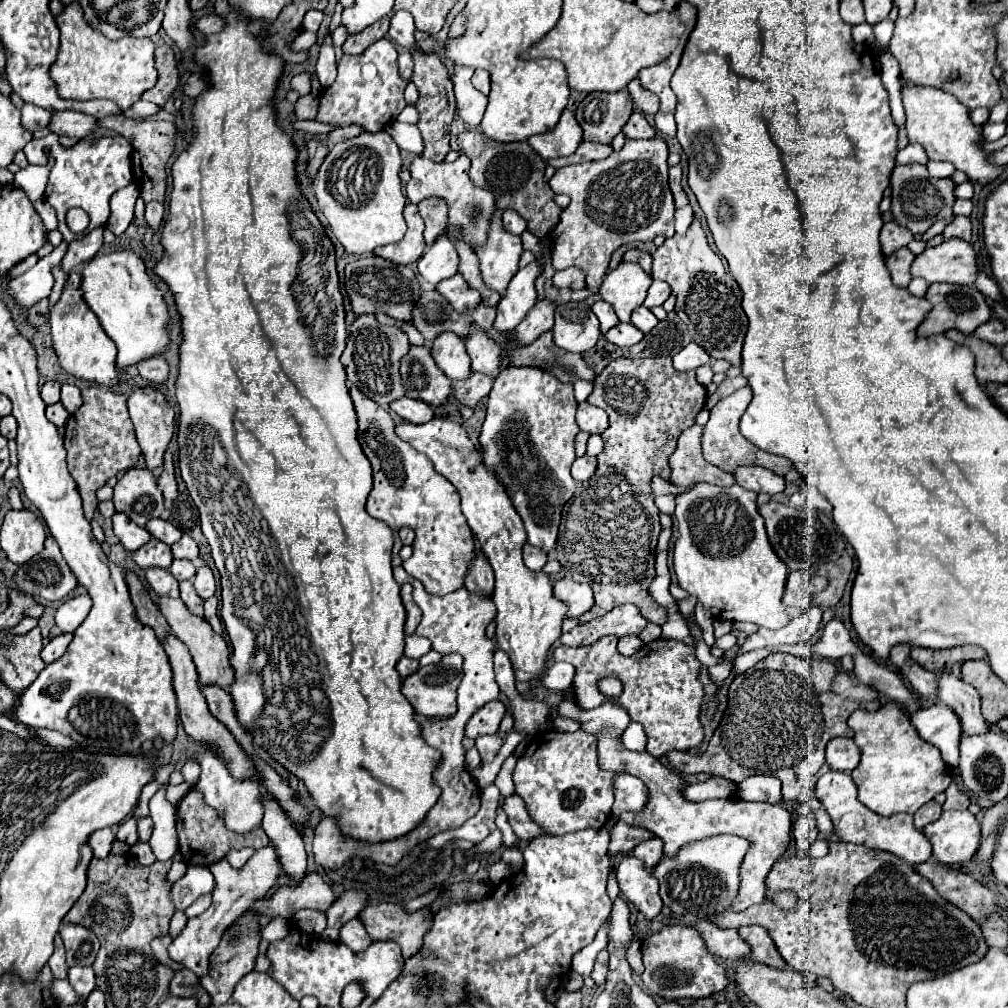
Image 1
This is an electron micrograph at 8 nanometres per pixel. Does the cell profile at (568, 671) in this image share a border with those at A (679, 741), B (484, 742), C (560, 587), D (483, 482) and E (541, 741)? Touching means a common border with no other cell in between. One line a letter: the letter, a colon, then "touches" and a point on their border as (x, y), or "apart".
A: touches (573, 666)
B: apart
C: apart
D: touches (543, 673)
E: apart

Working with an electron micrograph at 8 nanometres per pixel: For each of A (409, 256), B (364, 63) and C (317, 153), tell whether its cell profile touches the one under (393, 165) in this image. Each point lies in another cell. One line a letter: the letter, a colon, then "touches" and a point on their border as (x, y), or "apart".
A: touches (403, 235)
B: touches (373, 131)
C: touches (321, 164)

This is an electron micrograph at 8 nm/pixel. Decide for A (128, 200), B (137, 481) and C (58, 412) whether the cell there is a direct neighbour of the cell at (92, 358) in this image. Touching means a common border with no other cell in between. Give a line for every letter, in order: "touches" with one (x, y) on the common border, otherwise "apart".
A: apart
B: apart
C: apart

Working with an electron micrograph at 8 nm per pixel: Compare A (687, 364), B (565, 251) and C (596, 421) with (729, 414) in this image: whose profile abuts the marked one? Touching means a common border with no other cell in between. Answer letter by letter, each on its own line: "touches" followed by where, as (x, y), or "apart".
A: apart
B: apart
C: apart

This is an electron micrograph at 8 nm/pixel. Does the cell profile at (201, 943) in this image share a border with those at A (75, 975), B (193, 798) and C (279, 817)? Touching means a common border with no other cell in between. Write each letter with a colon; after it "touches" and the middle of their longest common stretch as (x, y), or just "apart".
A: apart
B: touches (263, 846)
C: touches (278, 856)

